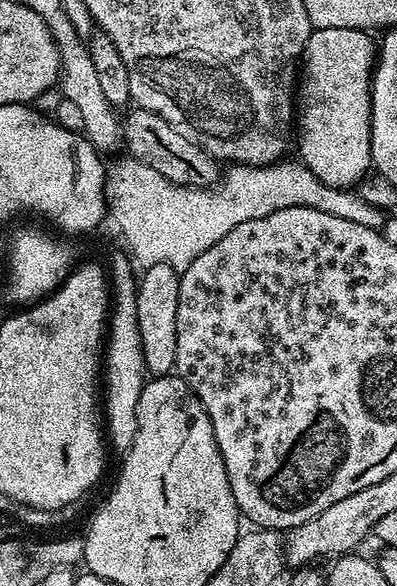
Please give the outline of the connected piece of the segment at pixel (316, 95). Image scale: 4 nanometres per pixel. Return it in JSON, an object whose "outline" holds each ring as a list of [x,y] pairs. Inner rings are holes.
{"outline":[[[331,26],[330,28],[313,28],[310,31],[305,50],[301,53],[299,68],[299,83],[295,88],[295,144],[301,147],[300,163],[311,170],[311,174],[315,174],[315,178],[319,178],[319,182],[323,182],[330,190],[338,188],[352,189],[354,186],[360,185],[361,181],[370,175],[373,159],[371,158],[371,94],[373,82],[373,69],[377,58],[378,49],[375,47],[375,40],[372,40],[370,33],[363,28],[340,28],[339,26]]]}

